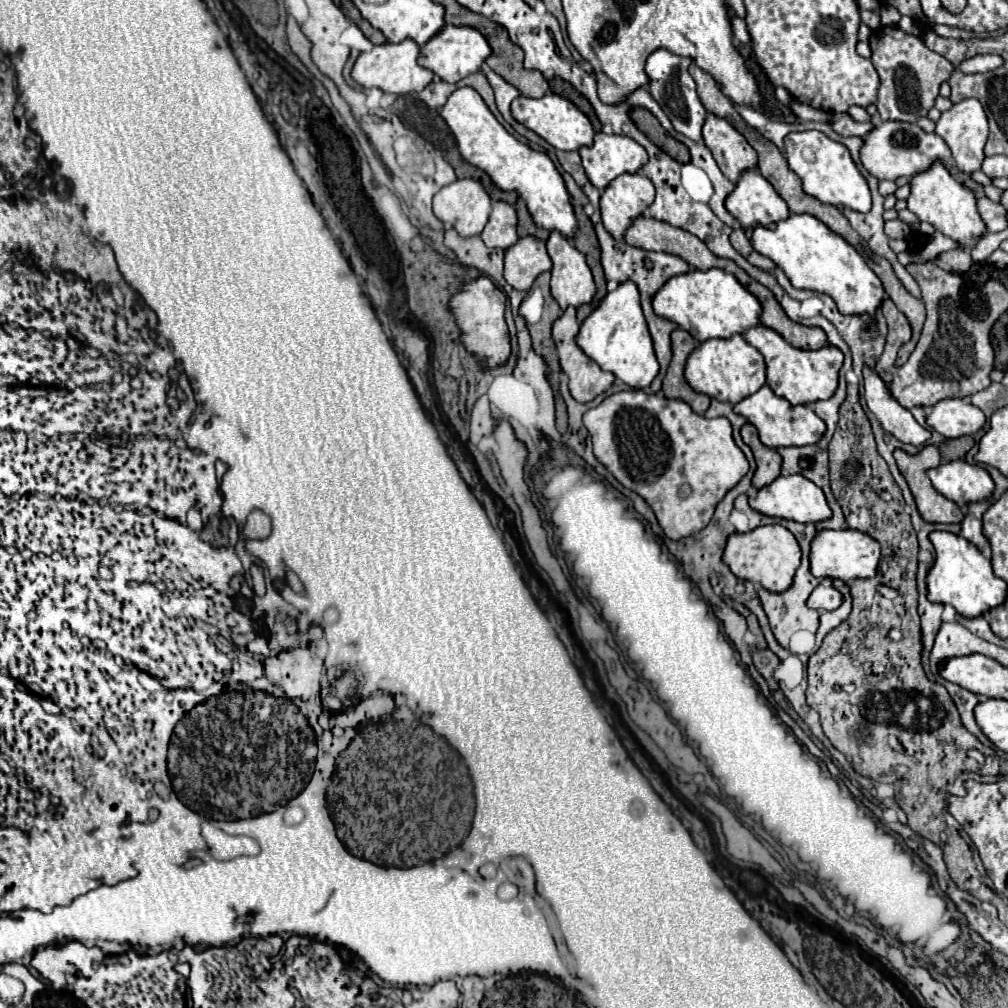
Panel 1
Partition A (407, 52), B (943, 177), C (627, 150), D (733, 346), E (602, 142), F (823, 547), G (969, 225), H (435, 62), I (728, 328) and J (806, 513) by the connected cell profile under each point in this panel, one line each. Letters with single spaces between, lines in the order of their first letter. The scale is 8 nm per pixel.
A
B G
C E
D
F
H
I
J

